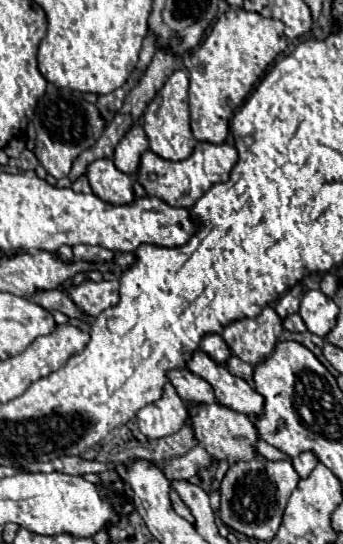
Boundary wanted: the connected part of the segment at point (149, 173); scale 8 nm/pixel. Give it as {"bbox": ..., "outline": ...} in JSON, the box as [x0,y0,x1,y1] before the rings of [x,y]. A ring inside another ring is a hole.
{"bbox":[135,141,239,209],"outline":[[[205,141],[197,143],[191,157],[187,157],[183,161],[167,161],[147,149],[141,155],[141,163],[135,173],[135,181],[147,191],[149,197],[163,199],[165,203],[169,203],[173,207],[191,209],[209,187],[229,179],[229,173],[233,169],[233,165],[237,163],[237,159],[239,159],[237,149],[227,143],[221,143],[221,145],[213,145],[213,143],[205,143]]]}

